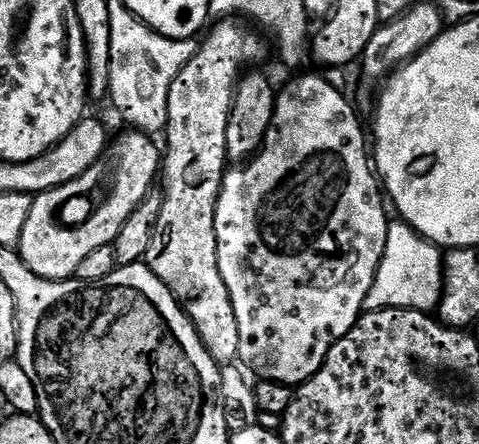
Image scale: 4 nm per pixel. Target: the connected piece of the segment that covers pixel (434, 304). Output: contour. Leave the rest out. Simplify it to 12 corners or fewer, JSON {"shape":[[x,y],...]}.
{"shape":[[390,221],[365,310],[433,312],[442,251]]}

